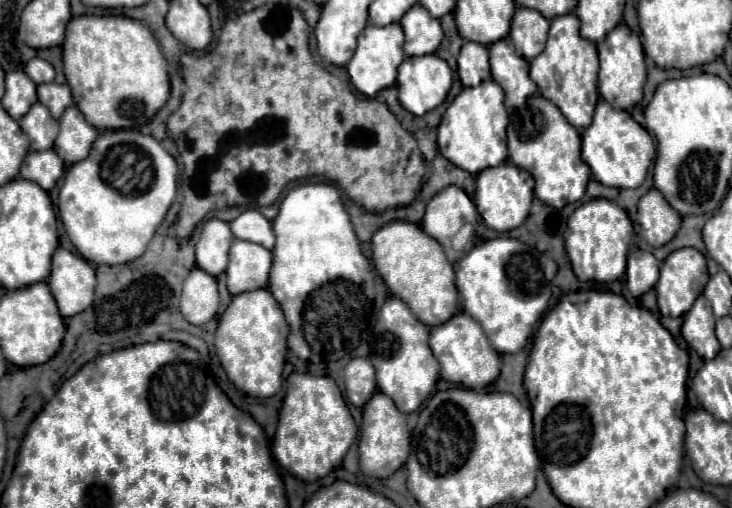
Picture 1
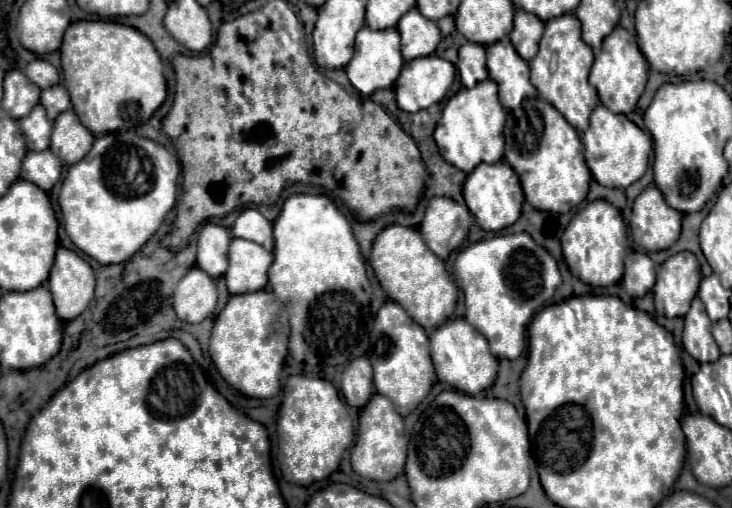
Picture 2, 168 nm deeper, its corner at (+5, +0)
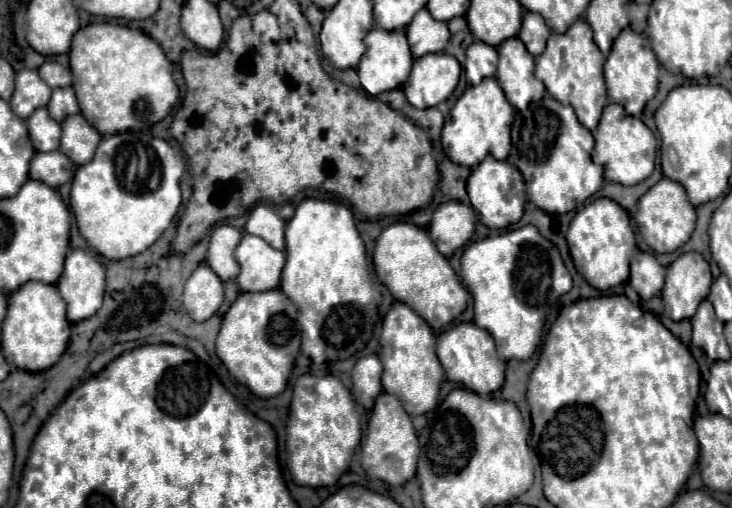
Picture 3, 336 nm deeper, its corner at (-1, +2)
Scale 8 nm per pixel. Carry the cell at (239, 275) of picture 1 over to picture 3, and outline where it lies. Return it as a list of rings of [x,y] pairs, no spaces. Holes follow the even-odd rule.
[[[245,233],[237,245],[235,257],[241,265],[237,285],[241,291],[269,291],[279,285],[285,253],[273,249],[257,235]]]

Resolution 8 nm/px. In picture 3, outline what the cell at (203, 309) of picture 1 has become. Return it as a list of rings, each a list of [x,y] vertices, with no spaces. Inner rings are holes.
[[[201,263],[183,289],[183,309],[193,321],[207,321],[223,303],[223,281],[207,263]]]

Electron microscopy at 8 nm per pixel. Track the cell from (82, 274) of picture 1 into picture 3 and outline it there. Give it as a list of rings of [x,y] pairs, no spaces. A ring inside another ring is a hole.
[[[71,249],[57,289],[67,303],[67,319],[79,323],[101,307],[105,293],[105,267],[91,251]]]

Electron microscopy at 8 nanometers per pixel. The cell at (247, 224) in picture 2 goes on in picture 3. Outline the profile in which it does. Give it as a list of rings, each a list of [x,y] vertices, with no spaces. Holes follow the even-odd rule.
[[[257,205],[249,213],[249,219],[245,223],[247,233],[265,239],[273,249],[279,249],[279,251],[283,251],[283,247],[285,247],[283,229],[285,229],[285,221],[279,219],[273,213],[273,209],[267,205]]]

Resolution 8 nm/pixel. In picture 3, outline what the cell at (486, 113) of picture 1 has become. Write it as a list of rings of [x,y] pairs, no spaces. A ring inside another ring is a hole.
[[[495,77],[483,79],[479,85],[469,87],[451,109],[449,121],[443,125],[443,151],[445,155],[465,167],[477,167],[481,159],[493,155],[495,159],[507,159],[511,149],[511,123],[513,123],[515,109],[505,99],[499,83]]]

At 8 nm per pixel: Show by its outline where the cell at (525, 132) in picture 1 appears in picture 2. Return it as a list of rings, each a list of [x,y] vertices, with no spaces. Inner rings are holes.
[[[541,97],[523,101],[521,109],[507,115],[505,159],[519,175],[525,199],[539,211],[567,213],[589,193],[591,171],[583,161],[583,143],[579,133],[551,103]]]

